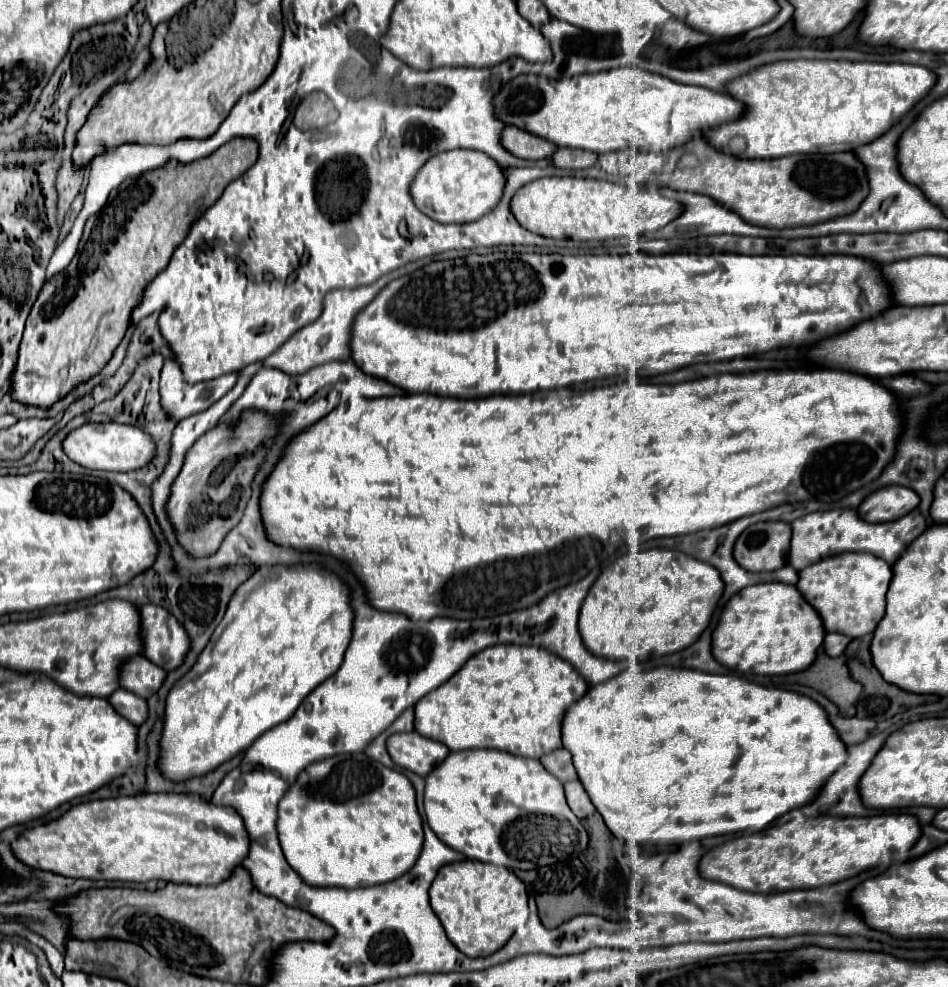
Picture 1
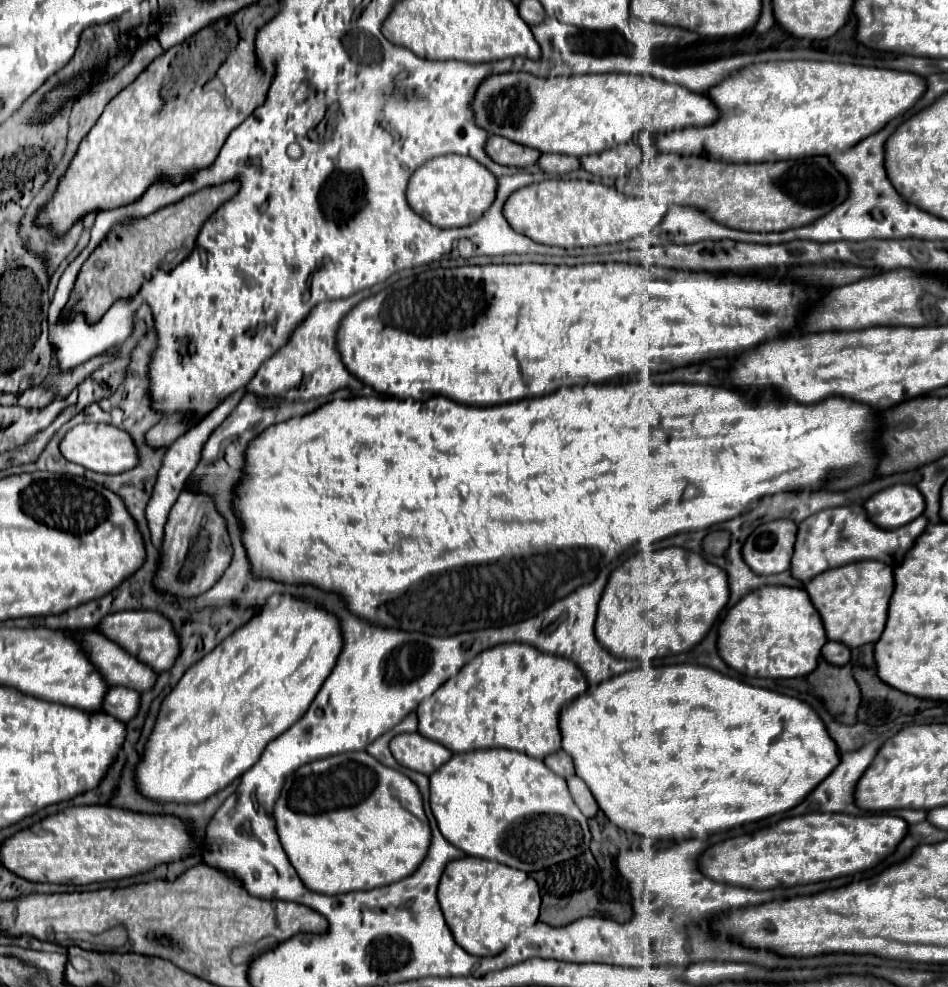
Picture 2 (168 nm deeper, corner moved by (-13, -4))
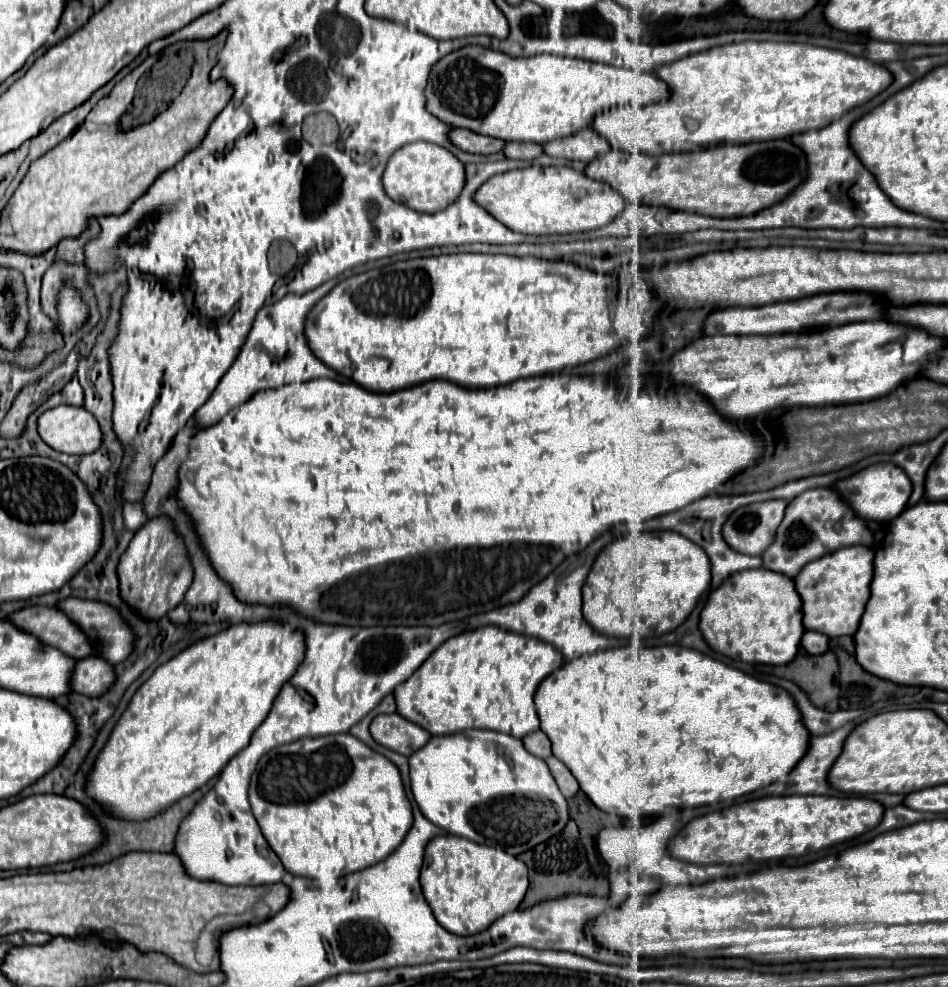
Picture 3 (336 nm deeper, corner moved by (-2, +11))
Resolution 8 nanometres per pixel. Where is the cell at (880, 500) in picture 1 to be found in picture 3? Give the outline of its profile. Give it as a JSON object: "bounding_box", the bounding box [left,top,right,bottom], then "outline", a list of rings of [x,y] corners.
{"bounding_box":[835,462,911,522],"outline":[[[887,462],[887,464],[875,464],[869,466],[841,482],[835,484],[835,490],[841,492],[845,500],[849,500],[851,508],[857,512],[857,516],[865,520],[877,520],[877,522],[891,522],[897,514],[901,514],[907,508],[907,500],[911,496],[911,480],[905,476],[905,472]]]}

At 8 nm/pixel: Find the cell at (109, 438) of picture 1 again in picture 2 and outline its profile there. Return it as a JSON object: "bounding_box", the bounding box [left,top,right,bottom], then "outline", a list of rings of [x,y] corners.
{"bounding_box":[60,423,138,473],"outline":[[[82,423],[72,427],[60,441],[60,453],[70,463],[82,465],[96,473],[122,473],[138,465],[136,463],[138,455],[136,455],[136,447],[132,447],[132,439],[128,439],[124,431],[104,423]]]}

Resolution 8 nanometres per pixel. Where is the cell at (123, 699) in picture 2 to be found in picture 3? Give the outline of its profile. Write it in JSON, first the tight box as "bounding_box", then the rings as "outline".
{"bounding_box":[71,656,113,696],"outline":[[[99,656],[77,660],[71,680],[73,692],[85,696],[101,696],[109,684],[113,684],[113,666],[107,660],[101,660]]]}

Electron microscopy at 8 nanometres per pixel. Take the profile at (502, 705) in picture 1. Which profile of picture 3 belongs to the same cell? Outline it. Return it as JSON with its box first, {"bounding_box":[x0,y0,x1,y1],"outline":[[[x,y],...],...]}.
{"bounding_box":[395,626,563,738],"outline":[[[483,626],[441,644],[419,670],[395,688],[397,712],[433,736],[483,728],[523,738],[539,730],[533,698],[539,684],[559,666],[563,666],[563,656],[551,644],[497,626]]]}

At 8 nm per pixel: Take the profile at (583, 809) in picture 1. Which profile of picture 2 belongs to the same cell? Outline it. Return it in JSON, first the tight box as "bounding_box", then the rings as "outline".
{"bounding_box":[566,775,598,817],"outline":[[[570,775],[570,777],[566,779],[566,783],[568,783],[570,795],[572,795],[574,803],[578,805],[578,809],[580,809],[586,817],[594,817],[596,811],[598,811],[598,805],[596,805],[596,801],[594,801],[592,793],[588,791],[586,783],[584,783],[580,777],[576,777],[576,775]]]}

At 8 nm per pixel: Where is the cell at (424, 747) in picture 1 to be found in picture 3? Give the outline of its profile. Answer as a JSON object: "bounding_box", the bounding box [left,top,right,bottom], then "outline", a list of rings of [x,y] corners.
{"bounding_box":[371,714,431,756],"outline":[[[379,714],[371,722],[371,736],[381,746],[399,752],[403,756],[411,756],[417,748],[423,748],[429,742],[431,734],[425,728],[405,720],[399,714]]]}

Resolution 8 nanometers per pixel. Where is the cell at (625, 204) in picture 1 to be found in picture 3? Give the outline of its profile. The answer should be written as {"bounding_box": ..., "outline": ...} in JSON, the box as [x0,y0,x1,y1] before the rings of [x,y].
{"bounding_box":[475,166,627,234],"outline":[[[529,166],[497,174],[475,192],[475,200],[501,224],[521,234],[589,232],[613,222],[627,206],[627,200],[607,184],[565,166]]]}

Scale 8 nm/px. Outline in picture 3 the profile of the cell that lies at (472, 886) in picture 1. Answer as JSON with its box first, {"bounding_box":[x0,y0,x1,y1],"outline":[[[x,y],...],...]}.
{"bounding_box":[421,834,527,936],"outline":[[[449,834],[437,836],[427,844],[421,888],[437,922],[453,934],[471,936],[483,932],[503,914],[517,910],[527,886],[527,866],[501,848]]]}

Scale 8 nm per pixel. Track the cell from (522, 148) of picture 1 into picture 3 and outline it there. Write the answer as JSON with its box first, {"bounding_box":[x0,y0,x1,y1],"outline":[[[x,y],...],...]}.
{"bounding_box":[451,128,505,154],"outline":[[[453,128],[451,140],[461,150],[471,154],[495,154],[501,152],[505,146],[505,140],[493,140],[491,136],[477,136],[477,132],[469,132],[467,128]]]}

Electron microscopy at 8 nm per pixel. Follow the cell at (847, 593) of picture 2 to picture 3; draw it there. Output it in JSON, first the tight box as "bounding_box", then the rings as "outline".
{"bounding_box":[795,546,873,636],"outline":[[[849,546],[819,560],[813,560],[801,568],[795,578],[797,592],[803,600],[803,626],[805,630],[815,630],[835,636],[853,636],[859,628],[859,620],[865,612],[865,604],[871,596],[873,578],[873,550],[867,546]]]}

